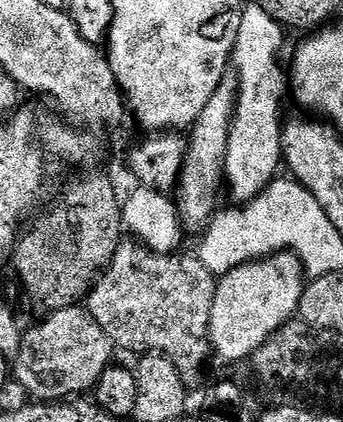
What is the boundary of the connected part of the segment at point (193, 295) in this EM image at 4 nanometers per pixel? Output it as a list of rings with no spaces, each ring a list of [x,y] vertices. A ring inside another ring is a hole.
[[[128,239],[116,246],[108,268],[100,274],[86,298],[86,312],[106,331],[117,350],[129,349],[135,355],[163,354],[172,361],[184,379],[196,377],[204,365],[204,352],[210,349],[208,324],[212,307],[214,275],[201,263],[199,256],[180,257],[158,253]]]

